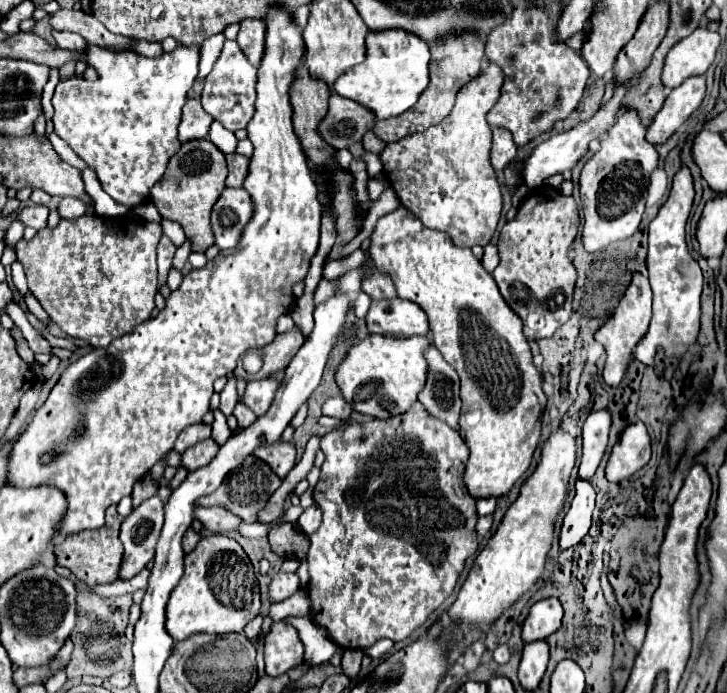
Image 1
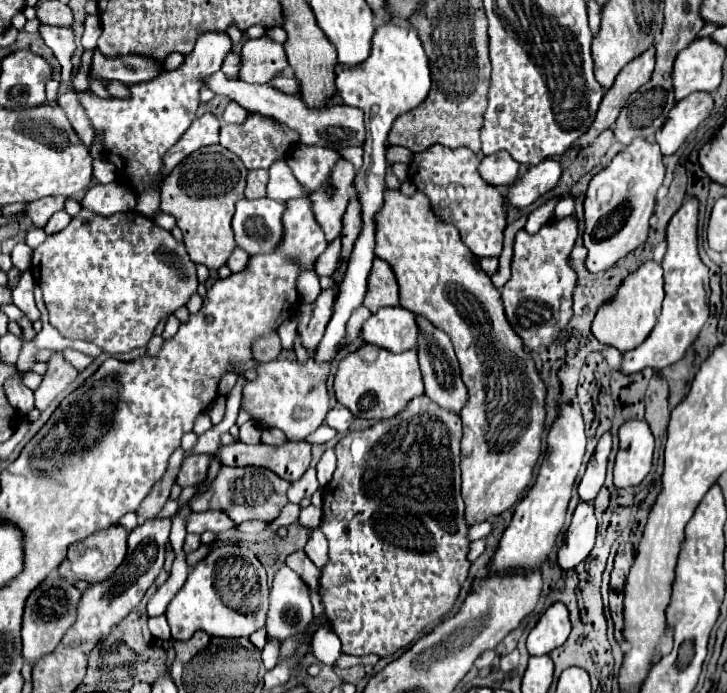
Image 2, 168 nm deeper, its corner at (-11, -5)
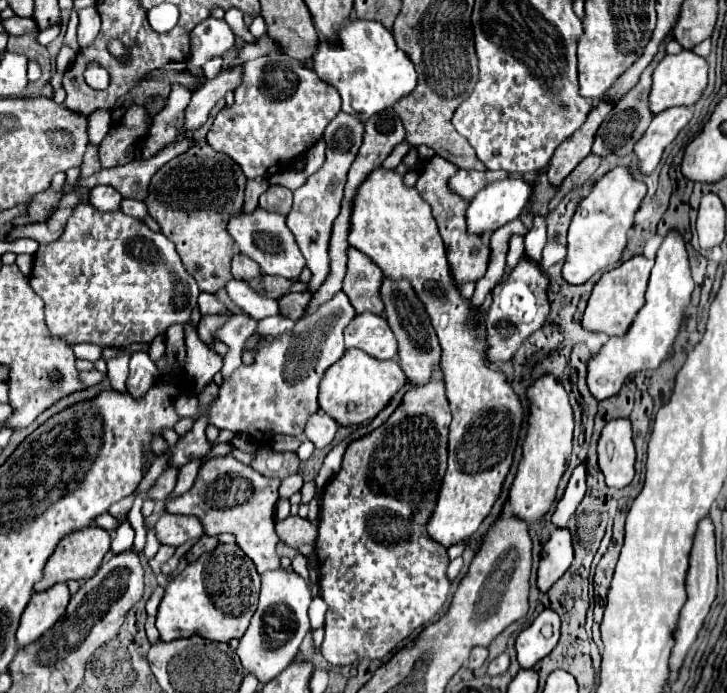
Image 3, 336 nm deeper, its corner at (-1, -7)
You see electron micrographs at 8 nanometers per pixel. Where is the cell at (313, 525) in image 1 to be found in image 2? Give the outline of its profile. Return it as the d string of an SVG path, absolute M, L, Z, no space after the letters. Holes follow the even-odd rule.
M318 527L310 531L310 539L308 539L304 551L318 569L322 569L328 563L328 543L326 543L324 533Z

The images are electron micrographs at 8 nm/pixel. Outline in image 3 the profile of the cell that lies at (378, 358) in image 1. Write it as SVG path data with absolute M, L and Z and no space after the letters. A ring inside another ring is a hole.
M348 349L338 363L326 369L320 383L320 409L324 409L340 425L360 425L374 419L392 397L406 385L406 375L396 359L378 361L360 349Z

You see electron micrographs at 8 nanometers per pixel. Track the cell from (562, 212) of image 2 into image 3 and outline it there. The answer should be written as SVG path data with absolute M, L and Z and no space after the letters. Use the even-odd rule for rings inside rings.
M534 215L534 221L532 221L532 227L530 231L526 233L524 237L524 253L528 253L528 257L536 255L536 259L540 259L542 255L542 249L546 245L546 217L542 215Z

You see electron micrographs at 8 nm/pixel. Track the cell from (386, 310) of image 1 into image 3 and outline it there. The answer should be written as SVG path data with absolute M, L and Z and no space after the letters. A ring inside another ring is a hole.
M362 313L352 319L344 331L346 347L362 349L376 359L392 359L398 355L396 337L384 317L374 313Z

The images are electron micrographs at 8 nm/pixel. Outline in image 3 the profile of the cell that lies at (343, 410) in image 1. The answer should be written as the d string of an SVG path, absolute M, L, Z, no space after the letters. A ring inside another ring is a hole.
M320 409L314 417L308 419L304 433L306 433L306 437L308 437L318 449L322 449L322 447L326 447L326 445L334 439L336 431L338 431L338 423Z

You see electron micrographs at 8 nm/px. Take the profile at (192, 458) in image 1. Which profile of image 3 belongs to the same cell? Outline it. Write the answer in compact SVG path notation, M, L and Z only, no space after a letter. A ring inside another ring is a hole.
M168 467L156 481L156 485L148 491L148 497L150 499L156 499L156 501L164 501L166 495L176 487L176 481L178 481L178 467Z

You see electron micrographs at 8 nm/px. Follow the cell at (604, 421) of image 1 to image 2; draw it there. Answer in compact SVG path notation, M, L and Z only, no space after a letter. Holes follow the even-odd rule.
M604 433L602 439L598 441L598 447L596 447L592 459L588 461L584 477L578 483L580 501L588 503L598 495L598 491L604 483L604 477L606 477L606 463L608 463L610 449L612 449L612 437L610 437L610 433Z

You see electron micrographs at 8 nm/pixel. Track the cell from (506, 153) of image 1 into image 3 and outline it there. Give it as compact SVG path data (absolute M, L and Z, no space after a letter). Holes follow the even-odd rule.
M460 169L452 179L450 179L450 187L454 193L458 195L464 195L466 201L470 201L482 187L486 187L488 183L492 181L498 181L498 179L506 179L508 173L506 171L466 171L466 169Z

